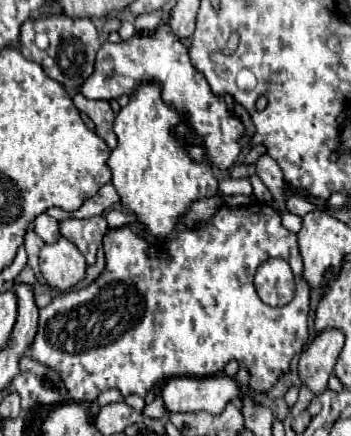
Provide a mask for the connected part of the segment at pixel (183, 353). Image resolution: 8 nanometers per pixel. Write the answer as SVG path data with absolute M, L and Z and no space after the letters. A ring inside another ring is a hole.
M251 204L247 208L229 208L229 206L221 206L203 226L199 228L193 228L193 230L181 230L177 234L177 238L169 240L165 246L163 246L163 252L167 254L167 258L161 258L161 256L151 256L149 254L149 242L145 238L141 238L139 234L135 234L129 226L121 226L121 228L115 228L115 230L109 230L103 238L103 244L105 244L105 260L107 260L107 268L103 270L103 274L91 282L89 286L81 288L81 290L73 290L69 294L59 294L55 296L45 308L39 310L39 330L35 334L35 340L33 344L29 346L29 352L31 352L31 358L49 366L51 370L55 370L69 396L75 400L75 402L93 402L103 390L119 390L123 394L123 398L131 396L131 394L137 394L141 398L145 398L145 394L153 388L157 388L161 382L165 380L171 380L171 378L177 378L177 376L195 376L195 378L203 378L203 376L215 376L217 372L223 370L223 366L229 362L229 360L237 360L239 364L243 362L243 366L251 372L251 388L257 390L257 392L267 392L287 370L289 370L289 362L295 354L301 354L303 346L307 344L307 312L309 312L309 286L305 284L303 286L303 260L301 260L301 254L297 252L297 234L285 230L281 226L281 216L267 204ZM269 258L285 258L291 268L293 268L293 274L295 274L295 284L297 284L297 294L295 294L295 300L289 302L289 306L281 306L281 308L271 308L267 304L261 302L261 298L257 296L255 292L255 286L253 286L253 276L255 276L255 270L261 262L269 260Z

